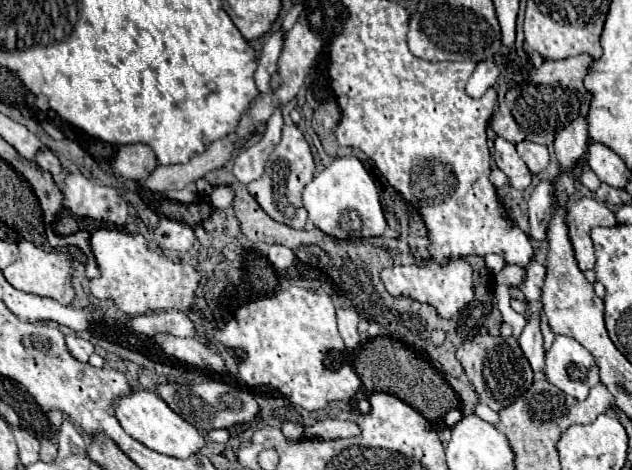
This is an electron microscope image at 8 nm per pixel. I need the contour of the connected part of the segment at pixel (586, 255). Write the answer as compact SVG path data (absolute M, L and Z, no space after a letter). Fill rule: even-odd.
M582 197L574 203L568 203L566 225L578 267L582 271L594 269L596 257L590 241L590 229L598 225L616 225L614 213L602 201L596 201L592 197Z

